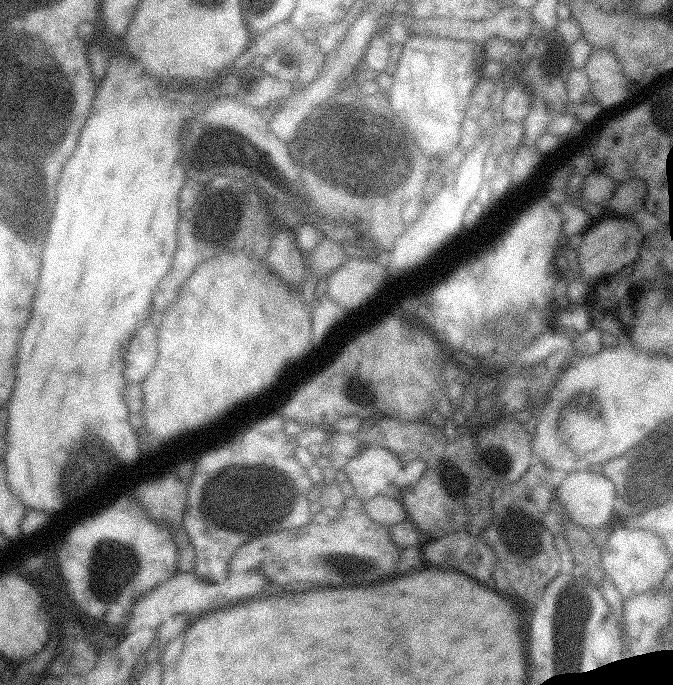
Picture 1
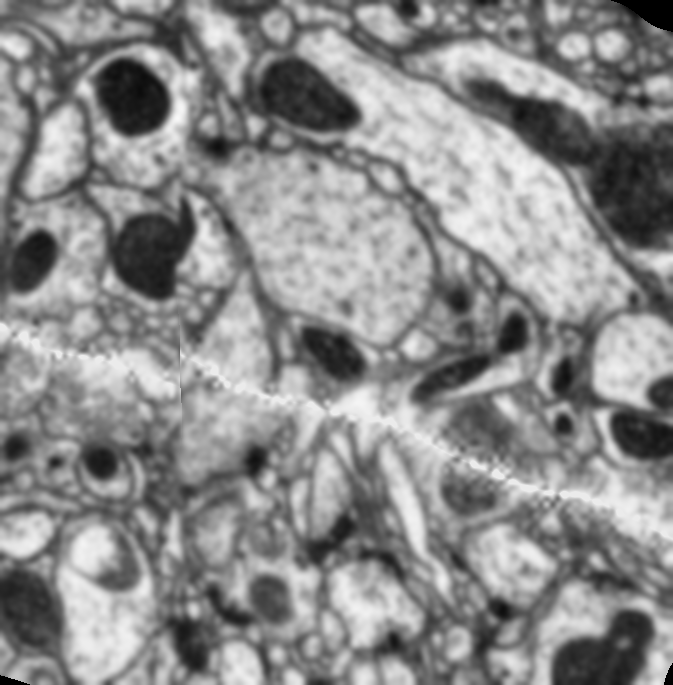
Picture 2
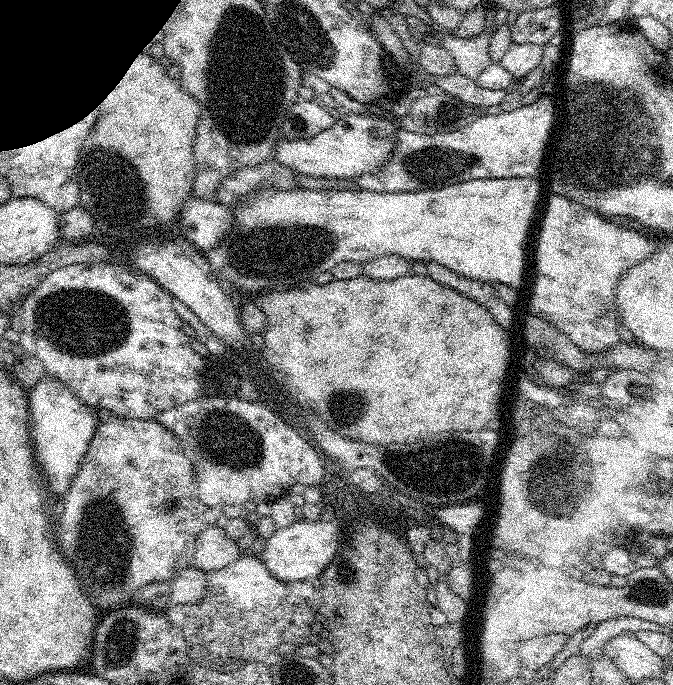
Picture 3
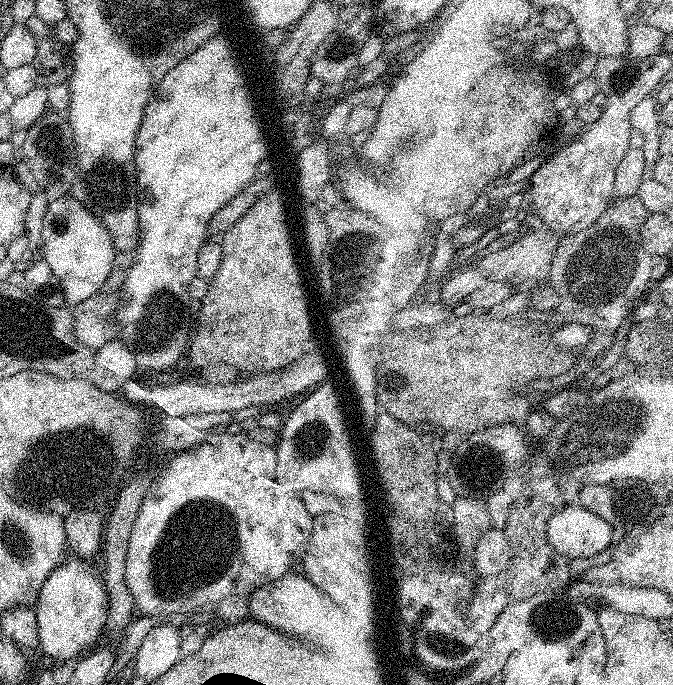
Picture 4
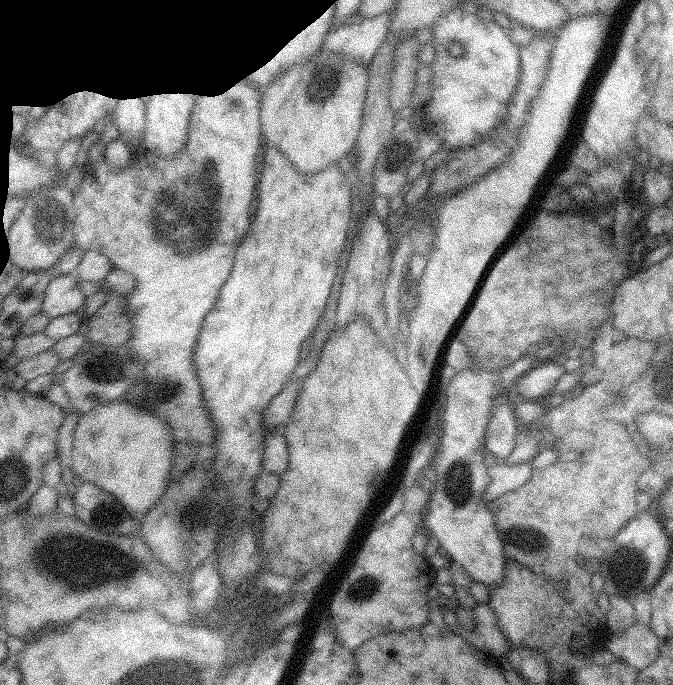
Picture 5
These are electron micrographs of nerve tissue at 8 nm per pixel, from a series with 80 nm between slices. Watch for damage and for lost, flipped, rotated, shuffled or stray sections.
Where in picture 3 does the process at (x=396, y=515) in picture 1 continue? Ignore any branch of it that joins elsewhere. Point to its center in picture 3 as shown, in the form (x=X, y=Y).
(x=217, y=552)

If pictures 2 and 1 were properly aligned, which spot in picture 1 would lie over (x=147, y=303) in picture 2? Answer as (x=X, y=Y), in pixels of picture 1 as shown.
(x=301, y=485)

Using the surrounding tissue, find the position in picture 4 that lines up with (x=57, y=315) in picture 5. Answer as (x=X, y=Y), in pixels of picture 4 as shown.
(x=20, y=63)

